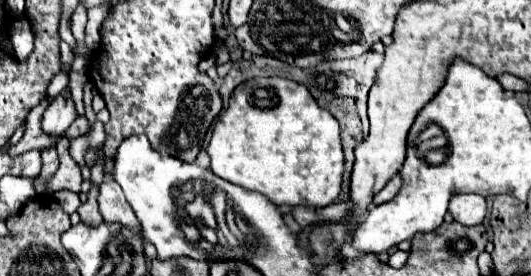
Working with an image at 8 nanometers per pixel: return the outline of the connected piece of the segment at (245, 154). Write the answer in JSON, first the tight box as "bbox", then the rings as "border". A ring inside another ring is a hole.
{"bbox":[208,78,344,208],"border":[[[252,78],[240,84],[226,112],[220,114],[212,130],[212,140],[208,146],[208,156],[212,158],[210,170],[248,190],[268,196],[274,204],[286,206],[308,206],[324,208],[332,204],[342,190],[342,172],[344,172],[344,154],[340,144],[340,128],[336,118],[324,108],[320,108],[308,88],[284,78]]]}

